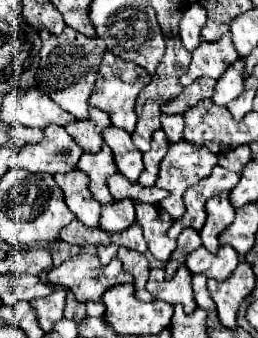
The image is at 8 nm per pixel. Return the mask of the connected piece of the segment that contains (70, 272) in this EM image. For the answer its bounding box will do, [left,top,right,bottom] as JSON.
[48,253,132,303]

